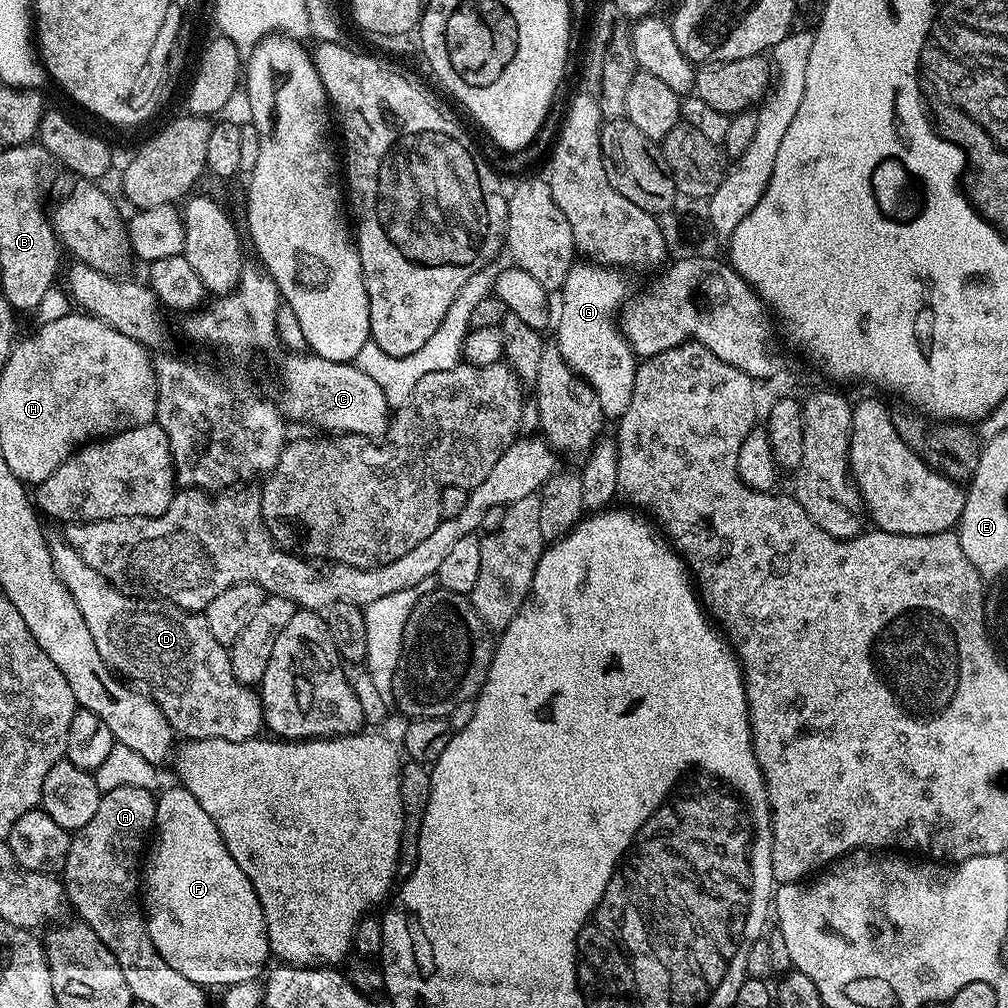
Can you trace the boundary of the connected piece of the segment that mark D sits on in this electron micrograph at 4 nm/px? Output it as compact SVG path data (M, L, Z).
M53 539L50 547L56 577L70 590L74 602L78 602L78 610L82 610L82 618L86 618L86 626L90 626L90 635L98 645L98 654L102 654L113 672L139 686L160 705L162 714L172 724L173 733L180 735L181 732L188 740L226 742L246 742L261 735L265 723L260 697L249 685L239 684L234 678L229 649L210 634L203 615L160 602L141 602L98 574L63 539Z

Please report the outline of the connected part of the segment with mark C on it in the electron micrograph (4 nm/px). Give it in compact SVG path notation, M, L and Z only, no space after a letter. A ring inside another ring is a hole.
M307 354L308 356L292 356L284 364L284 404L282 400L282 411L285 417L291 418L292 416L296 420L309 420L312 424L317 424L320 428L329 428L329 433L332 434L351 434L353 436L366 436L369 438L383 437L387 432L390 423L390 407L387 404L386 395L382 392L382 387L378 386L377 382L362 370L356 367L352 362L334 362L333 360L327 360L321 356L315 354Z

